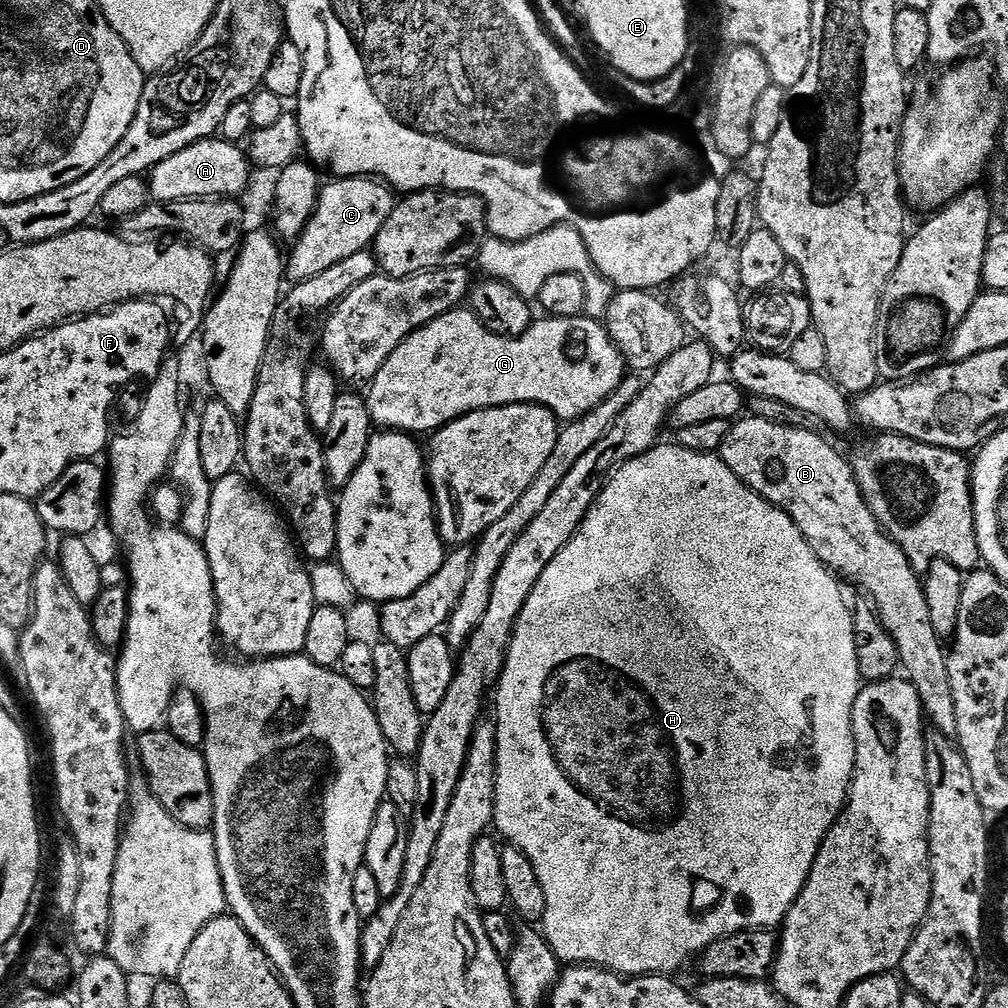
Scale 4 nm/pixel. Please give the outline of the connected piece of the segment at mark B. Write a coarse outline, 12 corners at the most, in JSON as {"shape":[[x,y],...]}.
{"shape":[[751,414],[718,455],[876,603],[927,723],[954,738],[921,577],[816,430]]}

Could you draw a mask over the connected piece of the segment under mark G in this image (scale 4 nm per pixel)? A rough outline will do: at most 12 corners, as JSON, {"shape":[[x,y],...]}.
{"shape":[[453,310],[370,382],[380,430],[483,408],[580,420],[626,379],[601,321],[491,332]]}

